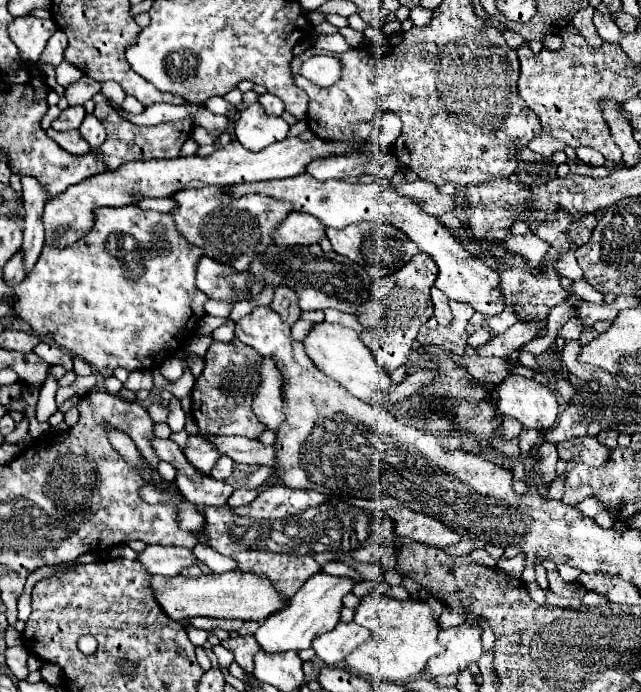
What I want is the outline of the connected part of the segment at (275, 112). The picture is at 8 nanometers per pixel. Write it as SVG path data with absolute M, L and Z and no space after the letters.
M262 94L258 100L264 106L266 114L270 114L270 116L280 116L284 112L284 102L274 94Z

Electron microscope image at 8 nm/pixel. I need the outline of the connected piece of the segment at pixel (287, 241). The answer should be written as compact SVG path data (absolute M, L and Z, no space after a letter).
M292 210L276 230L278 246L312 246L324 238L326 226L312 214Z

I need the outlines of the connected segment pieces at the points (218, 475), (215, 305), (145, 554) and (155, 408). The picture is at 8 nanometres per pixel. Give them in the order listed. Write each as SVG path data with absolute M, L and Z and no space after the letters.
M222 456L222 458L216 462L216 466L212 468L210 476L216 478L216 480L226 480L226 478L230 478L232 470L234 470L234 462L232 462L232 458Z
M208 300L206 310L212 316L230 316L235 304L236 302L224 302L224 300Z
M150 546L138 554L138 560L150 570L150 574L176 576L182 568L200 564L190 548L178 546Z
M160 402L150 404L148 414L150 414L150 418L152 418L154 422L160 422L160 424L166 424L166 422L168 422L168 406L162 406Z

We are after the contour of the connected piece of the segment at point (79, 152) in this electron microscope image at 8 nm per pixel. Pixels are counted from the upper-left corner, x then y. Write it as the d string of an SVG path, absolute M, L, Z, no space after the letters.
M52 128L46 130L46 134L58 142L58 146L62 146L66 152L70 152L72 156L84 156L90 152L88 142L84 142L84 138L80 136L78 130L68 130L68 132L56 132Z

